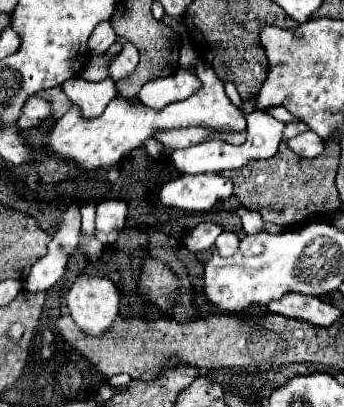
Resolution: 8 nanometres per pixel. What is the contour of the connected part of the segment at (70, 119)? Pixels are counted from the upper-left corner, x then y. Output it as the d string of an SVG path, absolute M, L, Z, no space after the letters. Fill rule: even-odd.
M199 60L199 64L195 66L195 74L203 82L201 88L191 98L171 102L163 110L151 110L147 106L141 106L141 102L113 98L101 116L83 118L81 108L73 104L69 112L57 120L49 136L49 148L63 158L79 162L87 170L95 170L101 166L115 164L127 152L143 146L145 140L153 138L157 132L163 132L163 130L177 130L177 128L189 128L189 126L211 126L219 132L245 130L245 118L227 98L223 84L219 82L211 84L211 78L215 78L215 72L211 72L211 68L207 68L203 60Z

